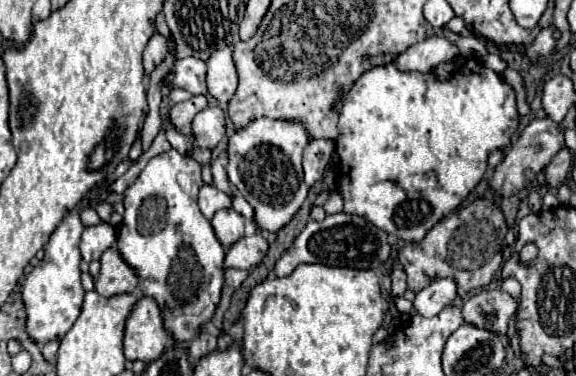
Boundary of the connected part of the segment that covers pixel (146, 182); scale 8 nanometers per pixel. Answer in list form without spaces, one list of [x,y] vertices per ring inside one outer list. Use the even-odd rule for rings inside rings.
[[[171,149],[167,153],[155,155],[139,173],[137,181],[123,191],[125,213],[117,233],[117,251],[123,257],[123,261],[137,273],[139,291],[147,297],[153,297],[159,303],[165,329],[171,333],[175,341],[193,339],[195,335],[199,335],[203,325],[211,321],[223,289],[225,249],[215,237],[209,219],[205,219],[197,207],[197,193],[201,185],[203,181],[199,163]]]

